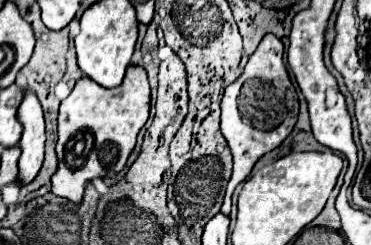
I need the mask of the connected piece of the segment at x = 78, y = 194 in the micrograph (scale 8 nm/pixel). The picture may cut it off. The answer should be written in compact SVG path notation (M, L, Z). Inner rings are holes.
M130 65L124 81L114 89L104 89L88 77L76 81L72 93L60 103L56 143L58 169L50 179L52 193L80 205L88 183L104 177L114 179L126 167L136 137L148 121L148 111L150 85L146 71L138 65Z

